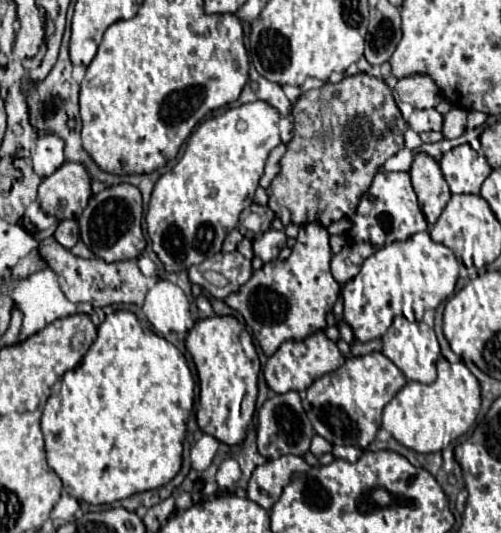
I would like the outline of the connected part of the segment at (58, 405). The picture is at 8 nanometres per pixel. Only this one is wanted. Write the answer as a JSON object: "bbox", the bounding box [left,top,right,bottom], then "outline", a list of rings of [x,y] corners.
{"bbox":[42,310,194,504],"outline":[[[116,310],[98,326],[98,336],[82,364],[68,370],[60,392],[50,396],[42,414],[48,466],[60,476],[64,490],[88,504],[112,504],[136,492],[168,484],[180,470],[186,420],[194,406],[194,378],[182,352],[162,336],[142,328],[128,310]]]}

